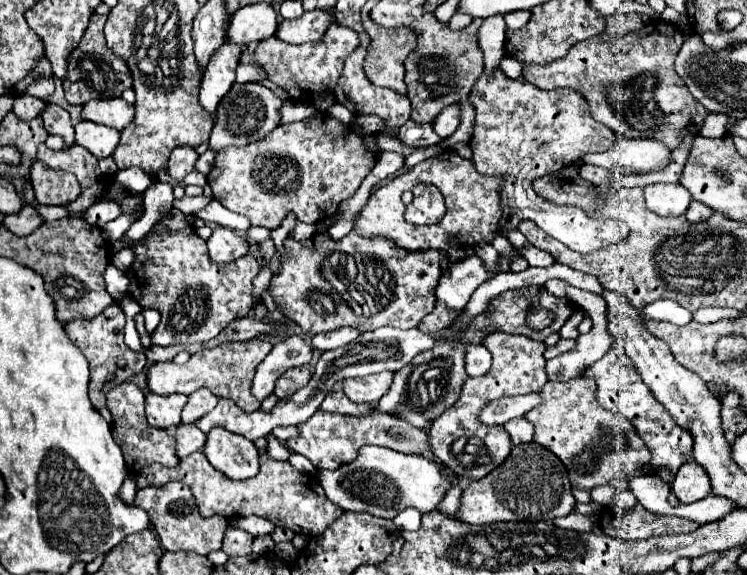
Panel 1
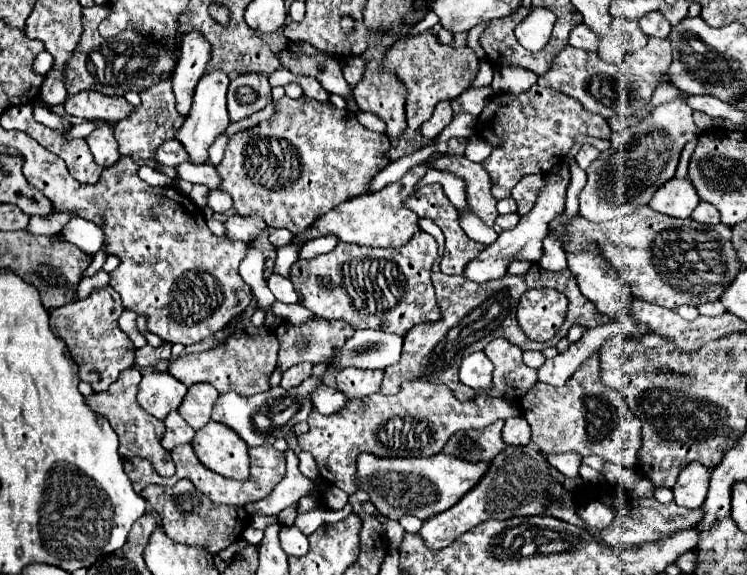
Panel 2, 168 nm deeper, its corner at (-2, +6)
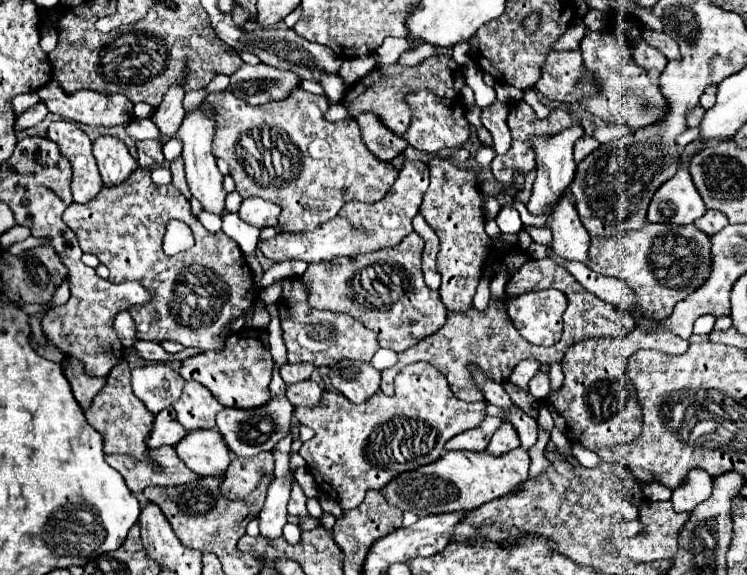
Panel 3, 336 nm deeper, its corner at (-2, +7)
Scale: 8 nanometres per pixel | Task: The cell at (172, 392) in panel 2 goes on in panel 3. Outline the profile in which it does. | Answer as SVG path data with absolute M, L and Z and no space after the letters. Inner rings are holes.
M149 364L133 368L131 384L135 396L147 406L147 410L157 414L179 400L185 380L167 364Z

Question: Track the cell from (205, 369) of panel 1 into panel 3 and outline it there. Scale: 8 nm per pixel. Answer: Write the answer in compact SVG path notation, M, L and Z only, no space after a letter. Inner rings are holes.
M259 330L235 332L227 338L227 344L219 352L203 352L195 358L187 358L181 364L179 374L183 376L183 380L195 380L207 386L223 406L235 408L263 406L269 400L269 382L273 372L267 336L269 336L267 330L263 330L263 338Z

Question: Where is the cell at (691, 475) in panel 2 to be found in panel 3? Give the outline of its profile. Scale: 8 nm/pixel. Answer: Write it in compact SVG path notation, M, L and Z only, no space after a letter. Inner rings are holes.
M693 468L687 474L687 480L683 480L683 484L679 484L679 488L673 490L671 502L675 512L691 512L697 504L701 504L709 496L711 496L711 476L701 468Z

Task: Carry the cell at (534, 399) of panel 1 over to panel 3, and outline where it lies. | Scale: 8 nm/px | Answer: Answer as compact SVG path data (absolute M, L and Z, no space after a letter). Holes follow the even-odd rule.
M415 362L411 366L405 366L397 374L393 396L385 396L383 392L377 392L369 400L361 404L353 404L337 392L325 392L321 406L315 406L315 408L297 406L295 418L299 420L299 424L315 430L315 436L303 442L299 454L305 458L307 468L313 474L321 492L325 492L335 502L339 502L343 510L357 508L363 502L363 496L367 490L371 488L381 490L397 474L431 464L437 458L441 458L443 446L447 440L451 440L453 436L465 430L477 428L481 424L481 420L485 418L485 406L487 406L485 400L469 404L455 398L447 384L447 378L437 368L433 368L427 362Z

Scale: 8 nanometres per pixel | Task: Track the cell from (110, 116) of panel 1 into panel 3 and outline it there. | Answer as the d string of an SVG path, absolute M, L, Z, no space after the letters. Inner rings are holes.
M51 80L49 84L45 84L39 92L39 98L47 104L49 112L59 114L65 120L75 120L79 124L89 124L89 126L119 126L119 124L127 124L133 120L133 104L119 94L99 94L95 90L79 90L75 94L65 94L63 88Z

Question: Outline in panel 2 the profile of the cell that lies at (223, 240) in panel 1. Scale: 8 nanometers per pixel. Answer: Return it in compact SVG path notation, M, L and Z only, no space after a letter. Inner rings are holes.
M235 213L227 219L225 227L227 227L227 237L239 239L239 241L245 241L245 243L253 243L253 239L259 237L267 229L267 223L261 215L241 217L239 213Z

